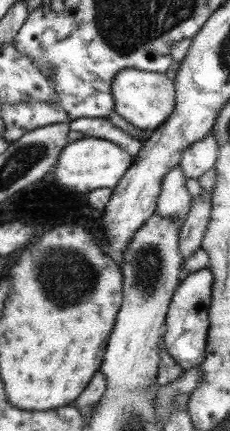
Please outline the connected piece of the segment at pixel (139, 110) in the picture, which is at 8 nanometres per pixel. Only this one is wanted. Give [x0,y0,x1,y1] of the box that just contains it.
[110,68,174,130]

